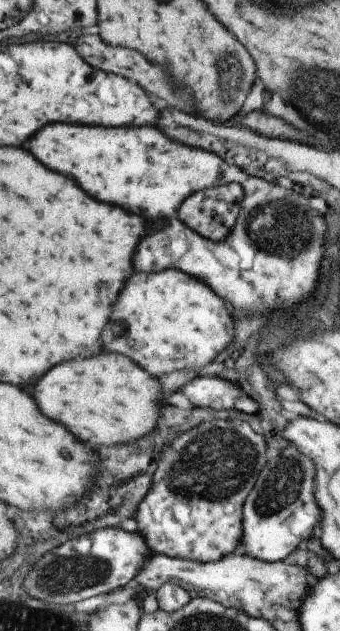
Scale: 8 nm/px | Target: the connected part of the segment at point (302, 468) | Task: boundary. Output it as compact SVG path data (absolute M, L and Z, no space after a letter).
M293 444L284 447L282 451L280 450L279 455L267 461L266 466L258 475L255 487L250 491L242 509L243 533L241 535L239 552L261 561L284 561L297 548L317 533L323 514L315 499L316 473L313 462L297 450Z

